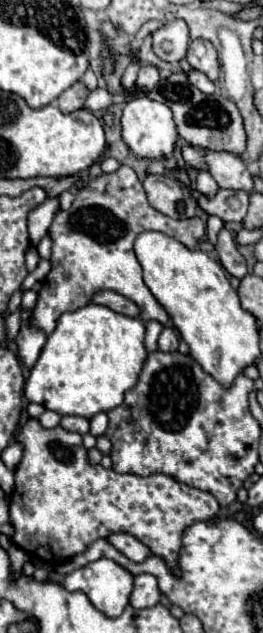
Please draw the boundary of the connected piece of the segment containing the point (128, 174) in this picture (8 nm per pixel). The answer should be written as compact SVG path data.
M121 165L115 173L103 173L81 187L71 209L59 211L49 227L49 237L53 239L51 271L39 291L33 323L49 335L63 313L85 307L91 303L93 293L109 289L135 301L141 307L141 319L155 319L167 325L169 315L145 285L141 263L133 251L133 243L143 231L159 231L181 241L187 249L197 249L197 239L205 235L205 221L201 217L179 221L155 211L149 205L135 171L125 165Z

